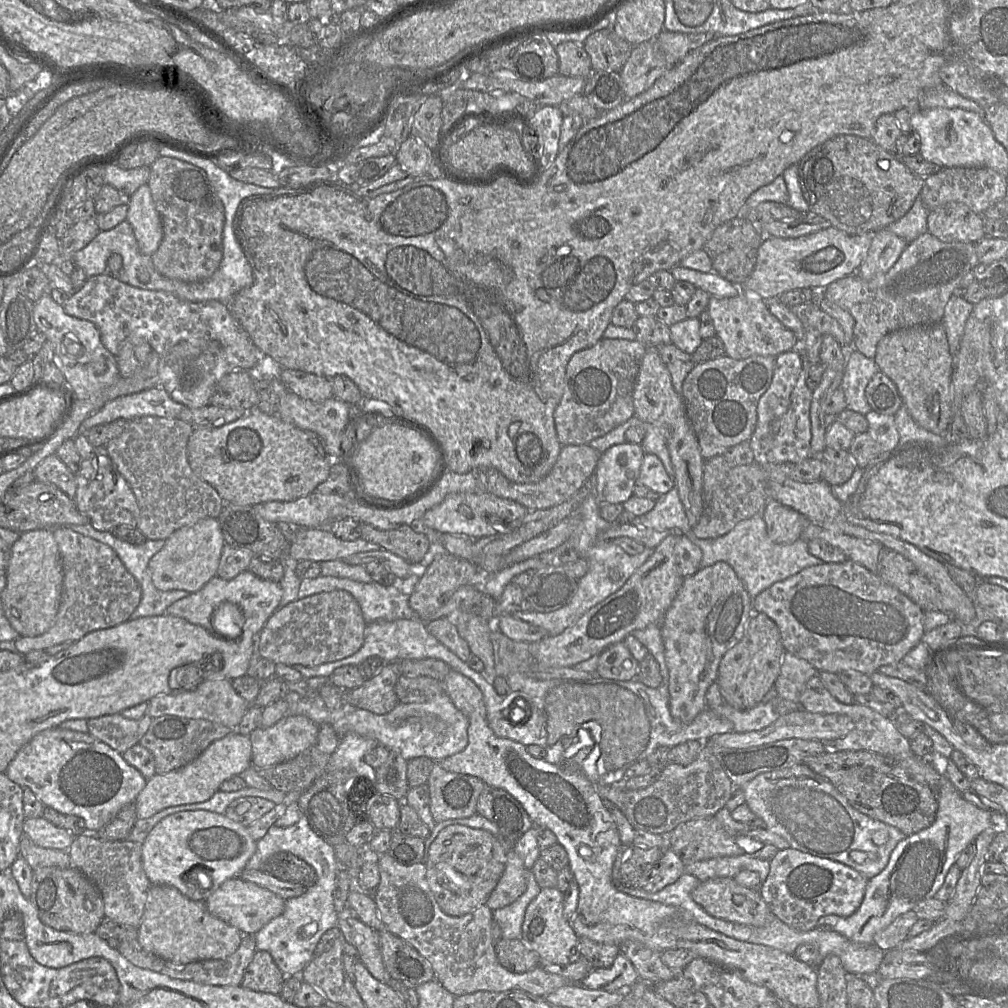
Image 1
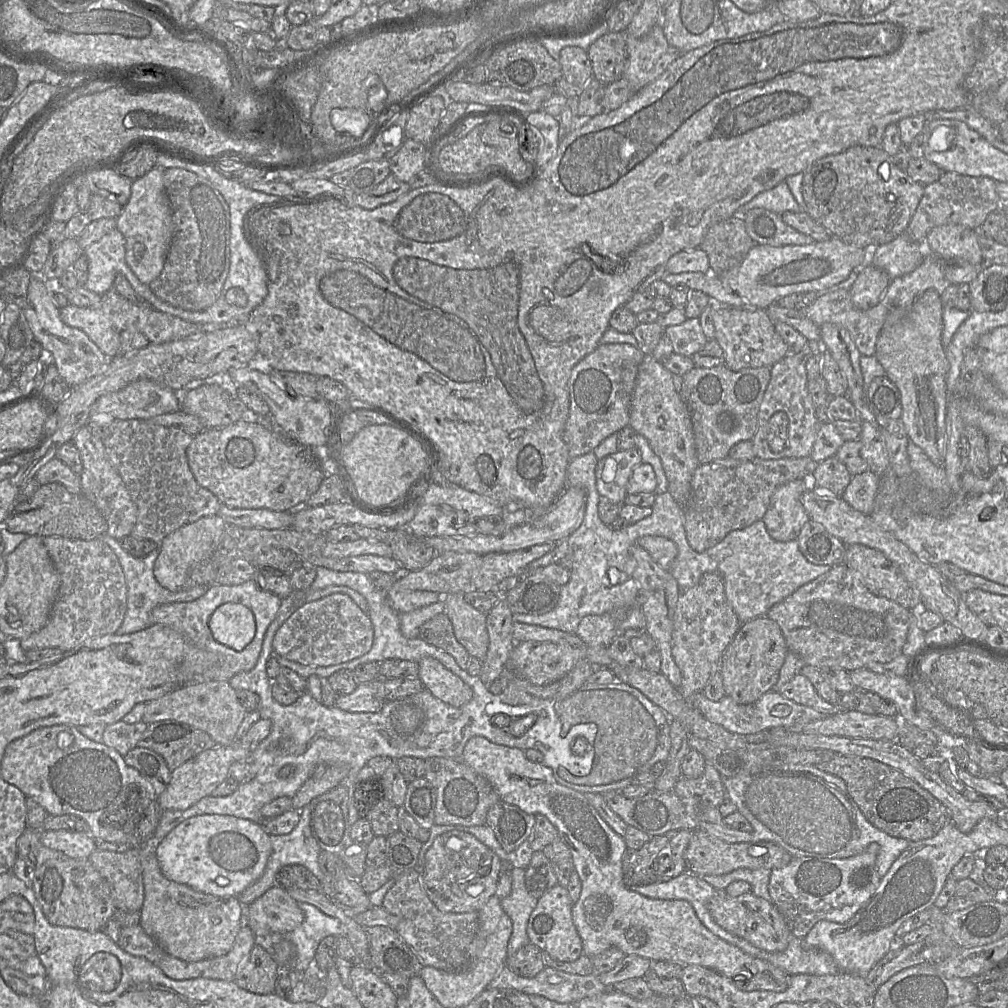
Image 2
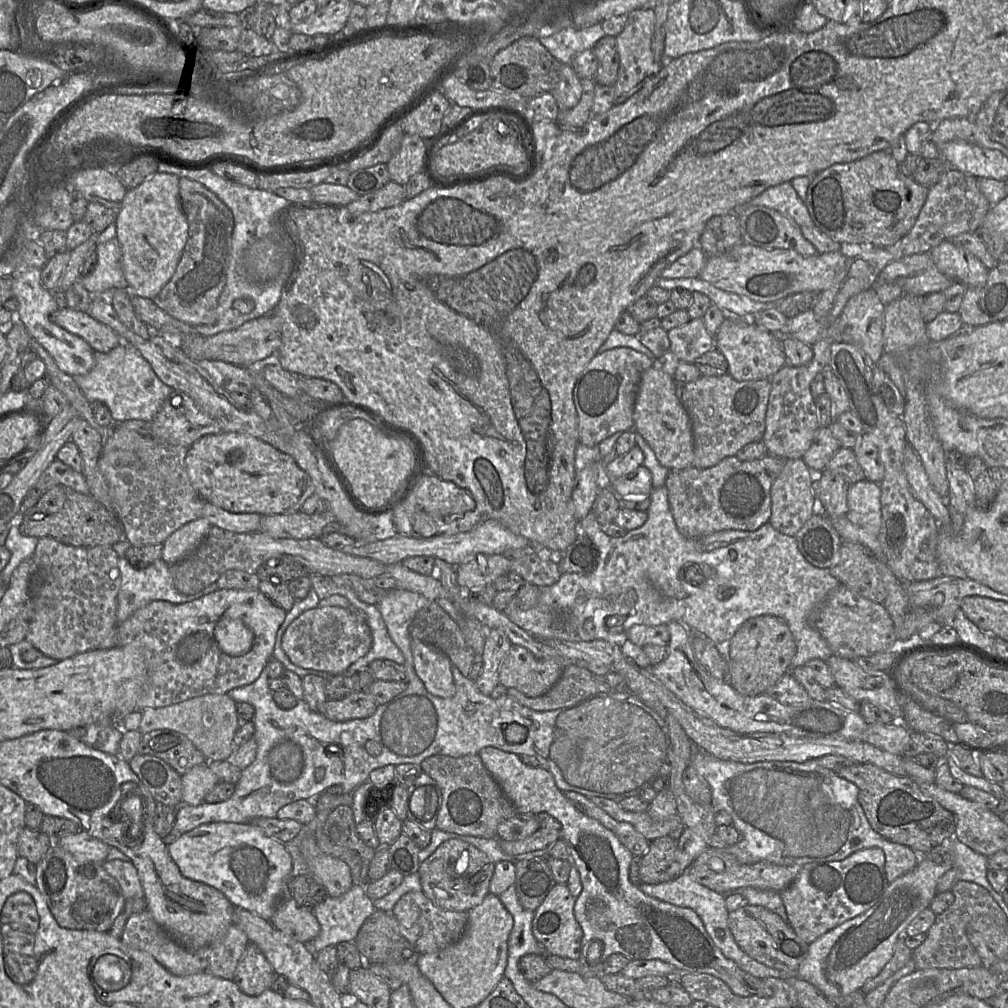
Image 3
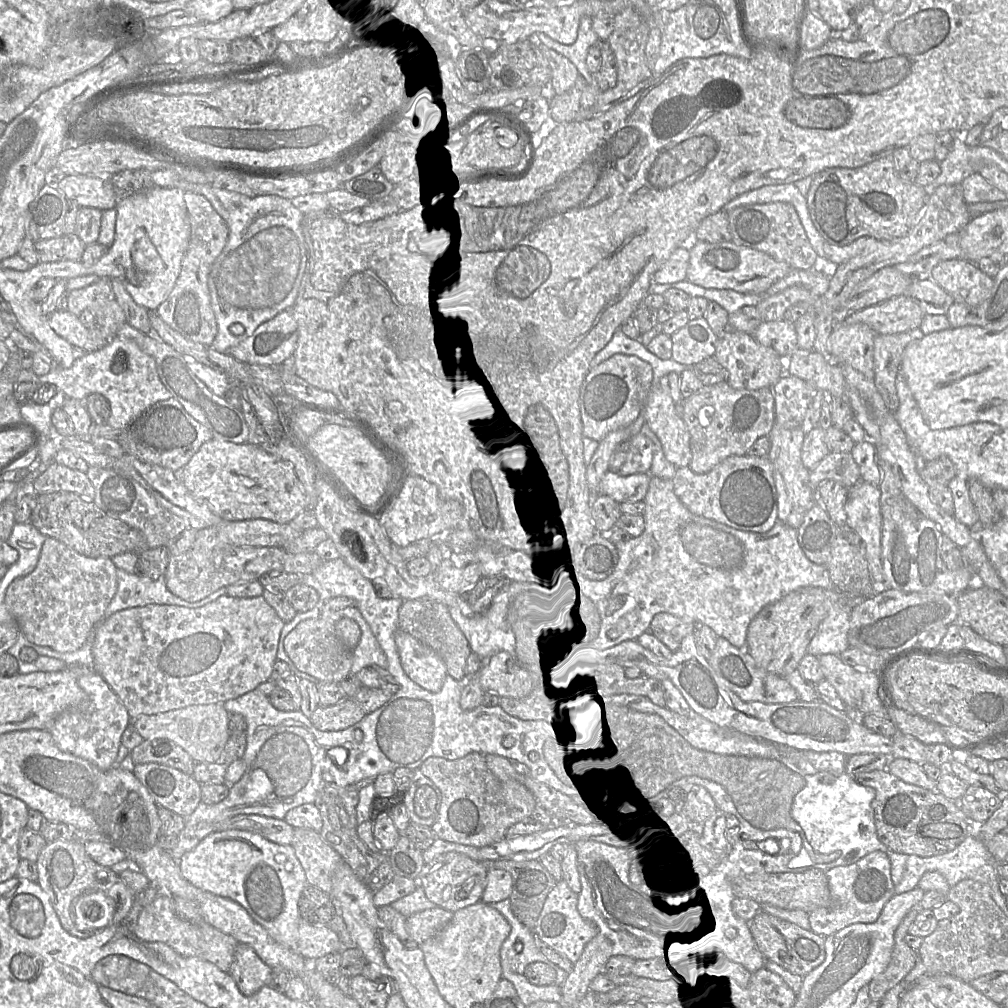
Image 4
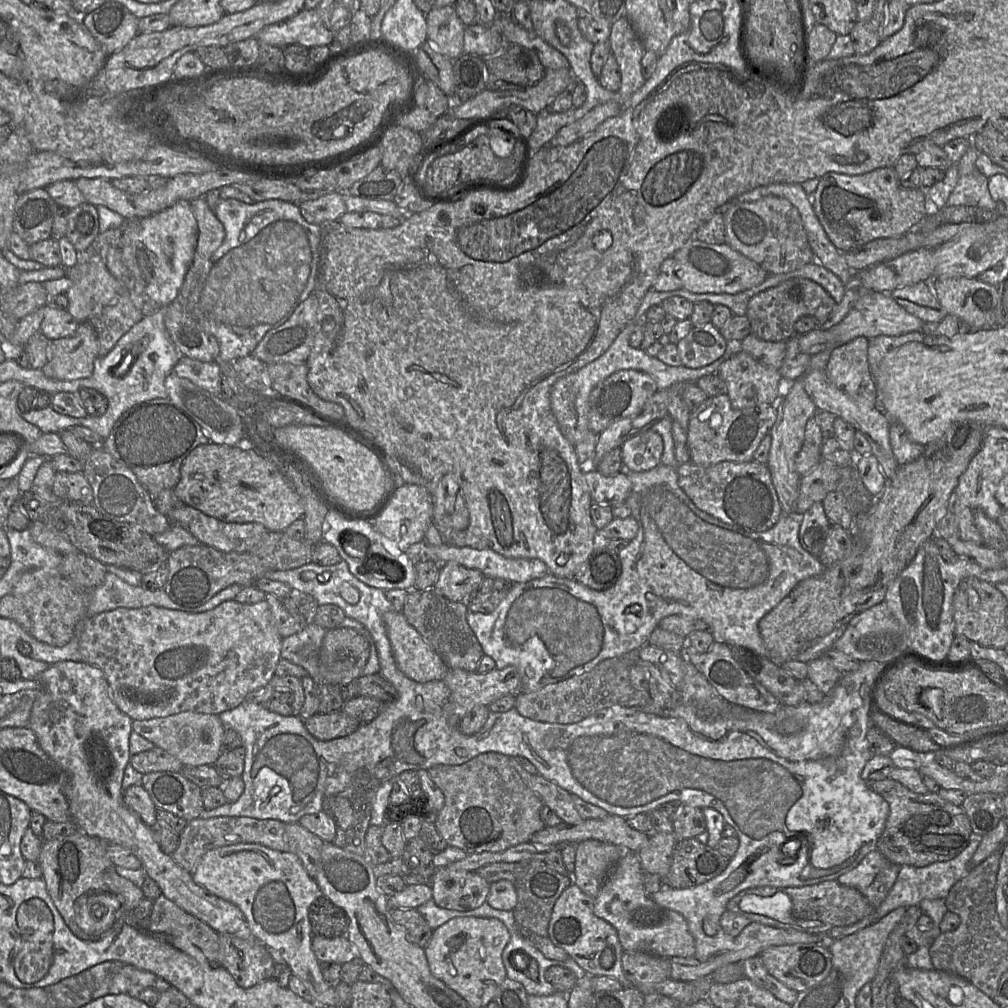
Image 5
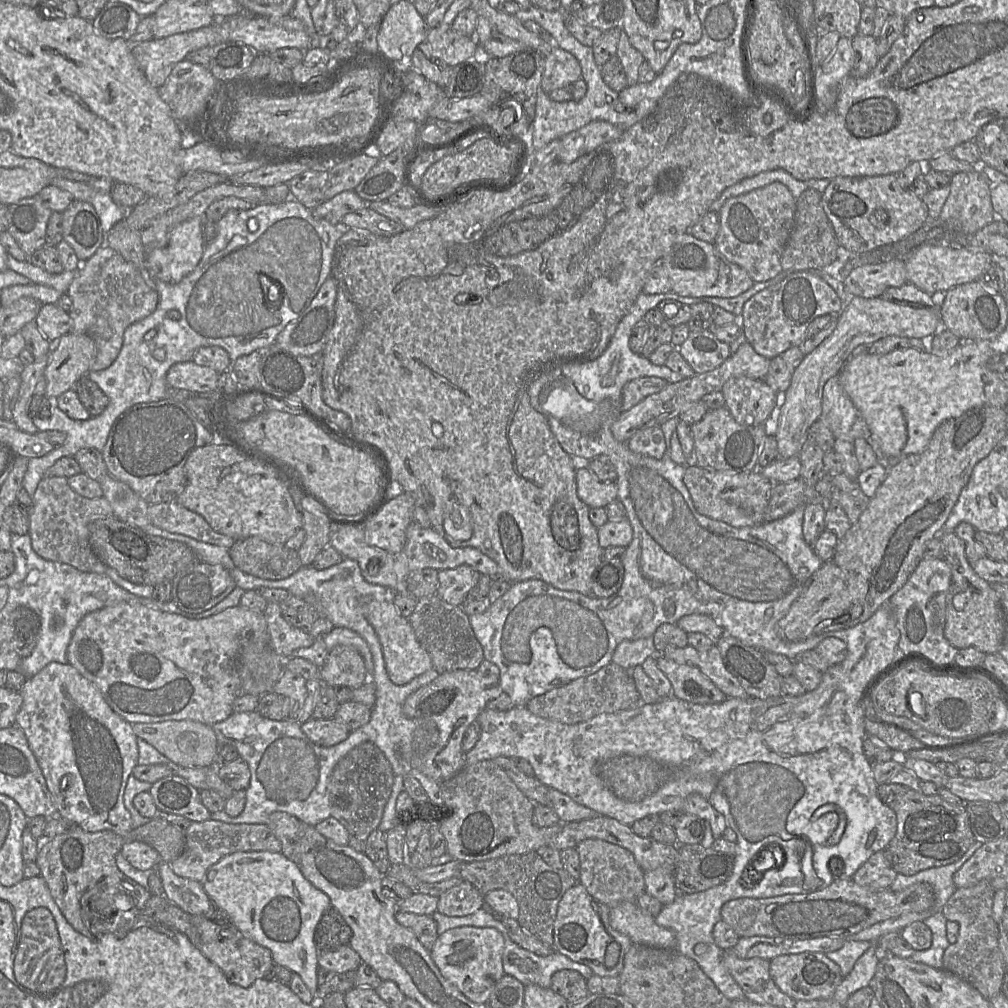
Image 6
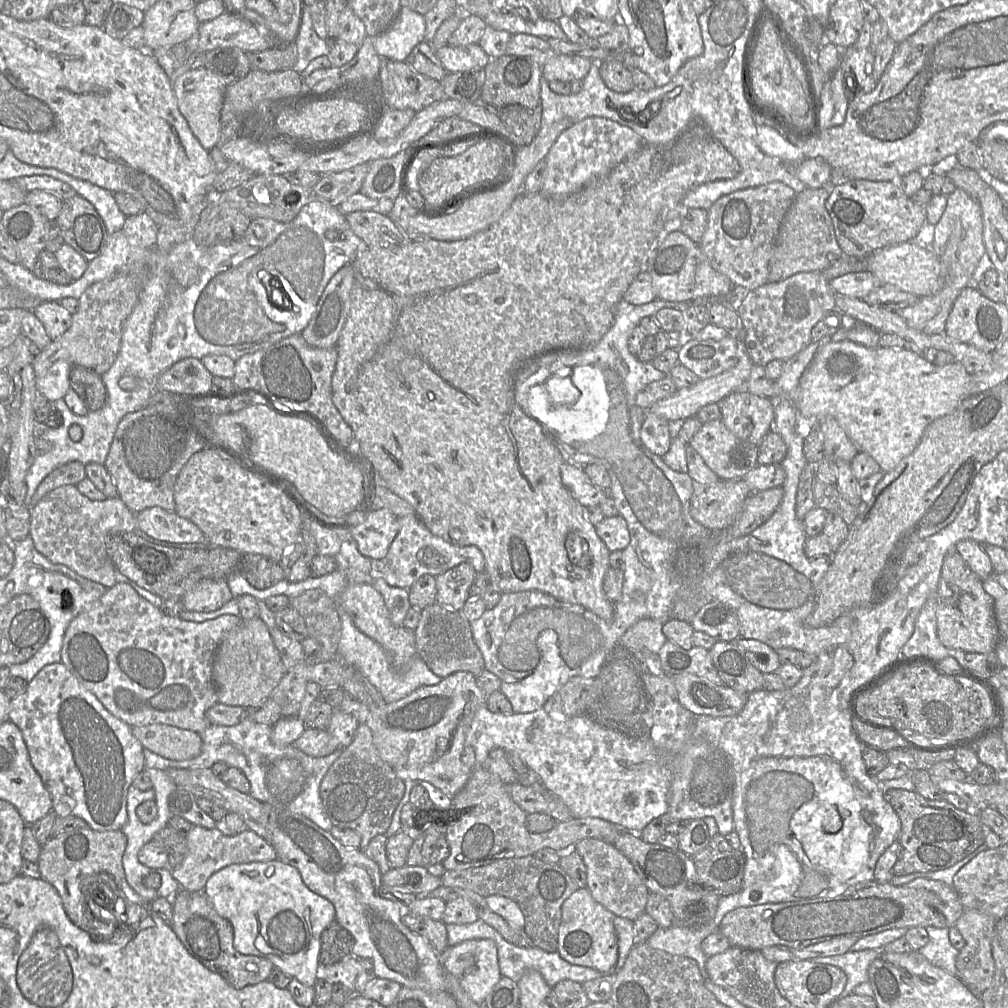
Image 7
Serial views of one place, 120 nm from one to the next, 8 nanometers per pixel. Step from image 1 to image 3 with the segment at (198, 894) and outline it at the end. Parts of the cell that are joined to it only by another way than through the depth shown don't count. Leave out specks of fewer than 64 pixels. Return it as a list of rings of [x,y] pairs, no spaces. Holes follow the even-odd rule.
[[[213,822],[185,832],[167,845],[180,873],[222,892],[237,908],[270,921],[280,900],[287,895],[292,858],[285,845],[266,836],[252,823]]]

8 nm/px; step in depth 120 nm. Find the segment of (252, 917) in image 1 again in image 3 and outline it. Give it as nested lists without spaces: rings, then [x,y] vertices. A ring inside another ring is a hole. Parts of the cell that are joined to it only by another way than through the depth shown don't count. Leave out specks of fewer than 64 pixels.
[[[284,896],[270,923],[291,938],[308,944],[320,932],[320,924],[311,909],[302,907],[290,896]]]

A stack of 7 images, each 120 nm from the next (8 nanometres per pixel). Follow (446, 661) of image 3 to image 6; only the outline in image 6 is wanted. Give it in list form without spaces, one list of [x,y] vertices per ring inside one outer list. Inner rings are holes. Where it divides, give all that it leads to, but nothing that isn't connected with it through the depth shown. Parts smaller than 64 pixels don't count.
[[[371,600],[364,606],[364,616],[378,636],[387,674],[395,685],[408,684],[433,669],[431,658],[418,642],[410,622],[399,613],[392,600]]]

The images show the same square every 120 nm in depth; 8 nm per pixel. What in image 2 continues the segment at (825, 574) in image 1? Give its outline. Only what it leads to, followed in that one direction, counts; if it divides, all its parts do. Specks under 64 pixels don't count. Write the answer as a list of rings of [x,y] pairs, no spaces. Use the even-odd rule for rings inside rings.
[[[841,563],[832,566],[829,571],[801,586],[783,601],[772,606],[766,616],[779,625],[789,652],[799,656],[805,665],[818,669],[842,668],[850,672],[864,668],[871,662],[890,662],[902,654],[911,614],[912,610],[871,593],[859,579],[858,573],[845,563]]]

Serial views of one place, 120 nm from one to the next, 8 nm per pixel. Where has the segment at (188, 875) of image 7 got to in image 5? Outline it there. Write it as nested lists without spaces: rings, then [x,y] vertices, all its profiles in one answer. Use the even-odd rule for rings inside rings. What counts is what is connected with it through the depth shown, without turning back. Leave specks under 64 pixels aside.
[[[219,816],[208,819],[198,817],[189,821],[180,833],[179,845],[171,856],[177,864],[191,873],[208,851],[238,843],[256,843],[277,851],[289,850],[285,836],[285,823],[282,821],[251,817]]]

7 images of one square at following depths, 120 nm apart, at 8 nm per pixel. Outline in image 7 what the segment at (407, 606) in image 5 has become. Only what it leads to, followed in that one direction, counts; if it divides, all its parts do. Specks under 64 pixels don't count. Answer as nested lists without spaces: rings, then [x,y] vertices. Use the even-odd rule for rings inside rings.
[[[438,603],[424,608],[420,612],[414,636],[418,656],[442,679],[458,671],[468,671],[477,677],[485,669],[484,659],[474,641],[470,622],[461,611],[446,608]]]

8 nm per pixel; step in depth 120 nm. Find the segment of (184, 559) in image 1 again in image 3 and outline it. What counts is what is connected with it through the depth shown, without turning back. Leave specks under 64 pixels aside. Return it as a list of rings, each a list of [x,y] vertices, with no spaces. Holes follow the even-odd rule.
[[[205,517],[183,525],[162,543],[161,560],[169,566],[183,560],[200,545],[211,527]]]

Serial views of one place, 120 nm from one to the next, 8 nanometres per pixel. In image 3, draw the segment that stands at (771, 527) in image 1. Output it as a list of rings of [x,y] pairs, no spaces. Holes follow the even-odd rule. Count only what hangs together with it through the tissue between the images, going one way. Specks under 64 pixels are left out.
[[[803,458],[785,460],[782,472],[771,488],[772,512],[768,523],[777,531],[795,536],[813,513],[819,511],[812,488],[814,478],[815,473],[805,464]]]

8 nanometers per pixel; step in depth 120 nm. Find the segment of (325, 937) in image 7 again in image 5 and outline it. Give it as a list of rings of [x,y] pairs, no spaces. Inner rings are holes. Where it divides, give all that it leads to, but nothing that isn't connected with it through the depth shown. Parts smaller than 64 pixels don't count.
[[[321,895],[309,907],[309,920],[313,935],[333,938],[346,935],[349,917],[339,906]]]

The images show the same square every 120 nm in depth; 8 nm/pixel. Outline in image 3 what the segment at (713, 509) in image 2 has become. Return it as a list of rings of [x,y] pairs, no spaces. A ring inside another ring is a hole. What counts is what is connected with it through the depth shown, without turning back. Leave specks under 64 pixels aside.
[[[767,454],[752,461],[741,461],[731,456],[705,469],[670,470],[665,486],[678,530],[687,538],[696,538],[723,530],[759,529],[769,522],[771,488],[784,466],[785,459]]]

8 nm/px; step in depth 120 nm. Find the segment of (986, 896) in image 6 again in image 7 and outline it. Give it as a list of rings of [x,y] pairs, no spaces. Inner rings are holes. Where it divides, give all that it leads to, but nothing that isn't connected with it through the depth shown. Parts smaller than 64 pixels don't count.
[[[965,909],[955,923],[955,927],[965,941],[965,945],[959,950],[956,959],[958,975],[963,983],[979,997],[981,993],[989,988],[994,977],[995,962],[992,955],[991,941],[996,922],[997,920],[989,914],[974,909]]]

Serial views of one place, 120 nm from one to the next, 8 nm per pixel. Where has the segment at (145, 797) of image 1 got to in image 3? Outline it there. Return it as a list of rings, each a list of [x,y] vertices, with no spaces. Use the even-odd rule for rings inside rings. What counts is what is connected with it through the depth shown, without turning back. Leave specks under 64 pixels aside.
[[[208,762],[196,765],[181,775],[182,804],[197,806],[205,801],[206,795],[220,782],[209,768]]]

